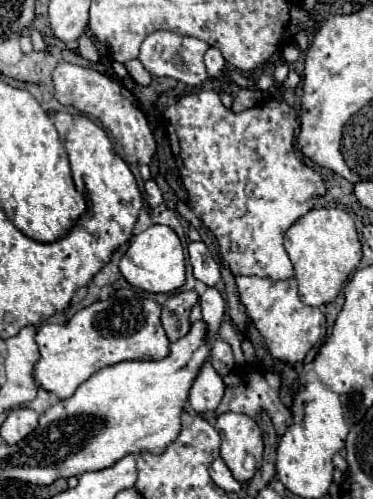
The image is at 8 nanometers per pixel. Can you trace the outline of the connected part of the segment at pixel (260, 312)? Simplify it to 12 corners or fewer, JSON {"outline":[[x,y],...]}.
{"outline":[[236,278],[270,354],[302,364],[326,336],[296,280]]}

